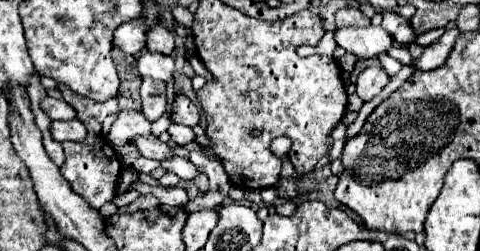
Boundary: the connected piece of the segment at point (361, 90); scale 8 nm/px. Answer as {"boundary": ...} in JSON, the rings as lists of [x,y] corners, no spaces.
{"boundary":[[[368,66],[366,70],[362,70],[358,74],[358,80],[356,80],[356,94],[364,100],[364,102],[370,102],[372,98],[376,98],[382,88],[388,84],[388,76],[384,72],[384,68],[378,68],[378,66]]]}

